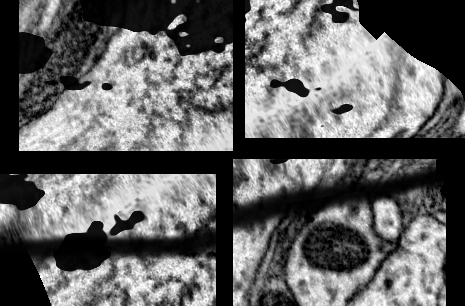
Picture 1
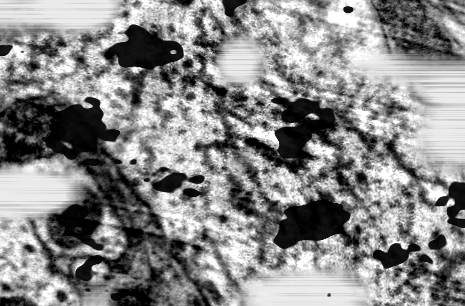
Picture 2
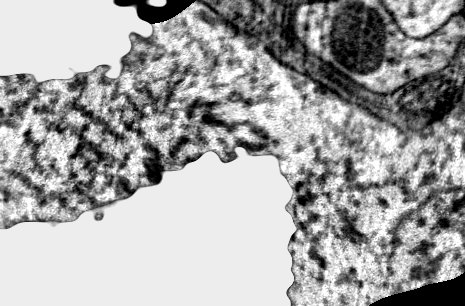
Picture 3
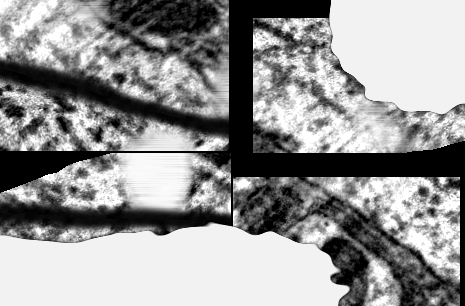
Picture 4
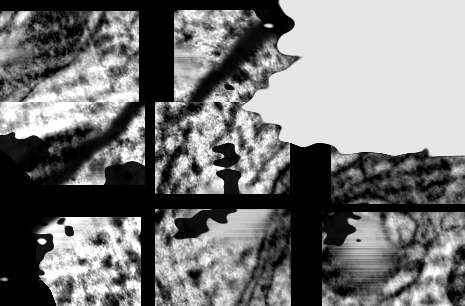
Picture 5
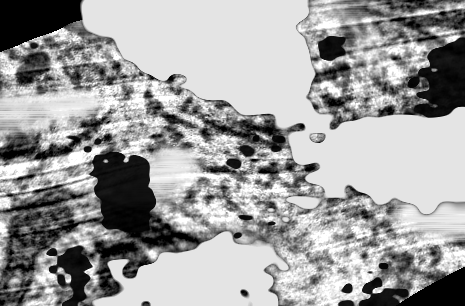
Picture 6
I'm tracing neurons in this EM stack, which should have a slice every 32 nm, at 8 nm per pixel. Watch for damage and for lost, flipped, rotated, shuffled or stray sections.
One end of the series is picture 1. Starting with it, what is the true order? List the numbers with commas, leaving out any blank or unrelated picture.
1, 2, 3, 4, 5, 6

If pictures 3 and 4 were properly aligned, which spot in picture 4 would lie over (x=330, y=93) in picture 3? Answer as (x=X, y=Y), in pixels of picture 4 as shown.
(x=368, y=218)

